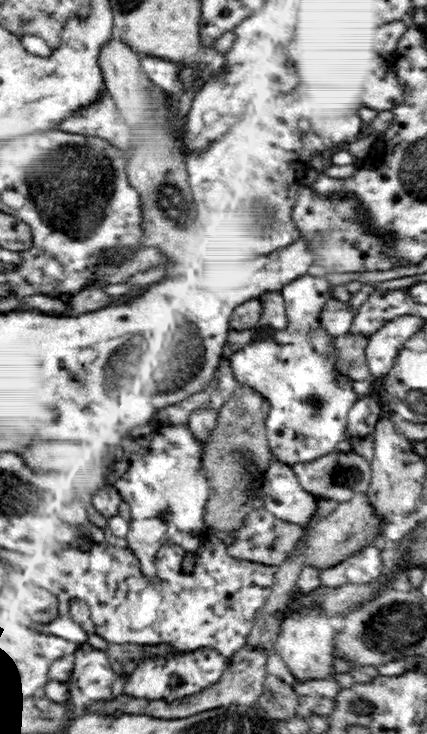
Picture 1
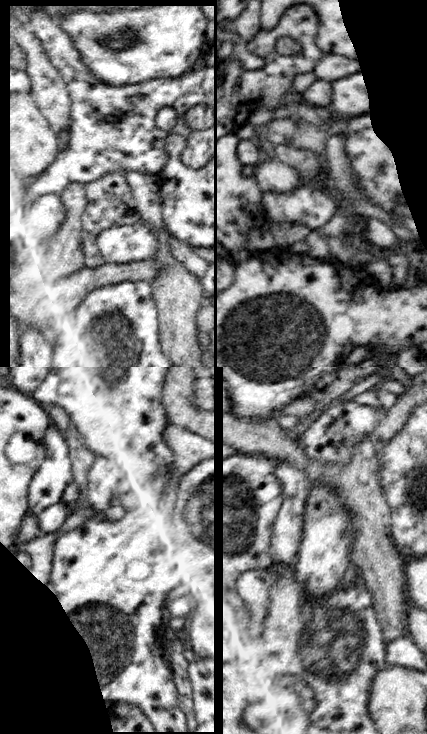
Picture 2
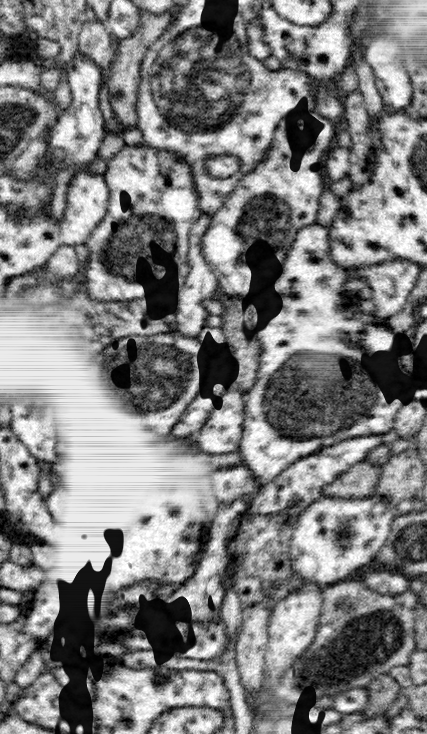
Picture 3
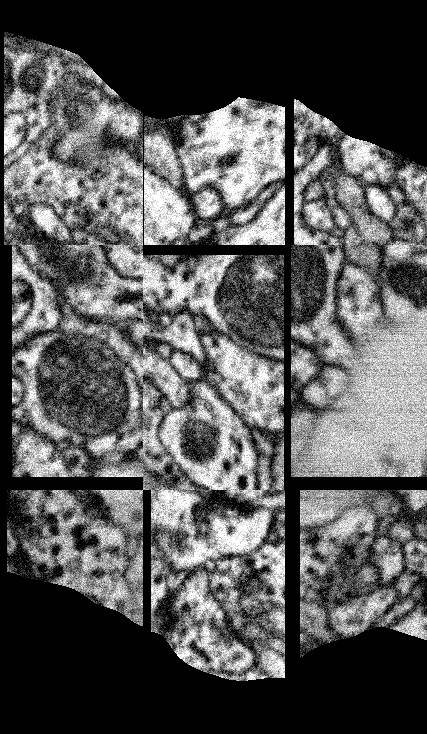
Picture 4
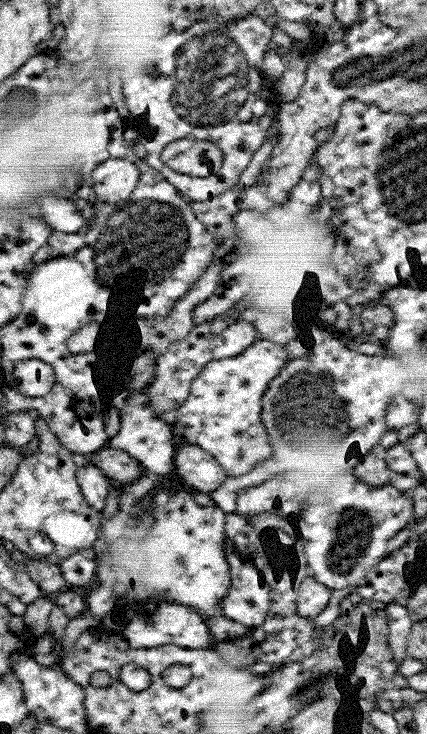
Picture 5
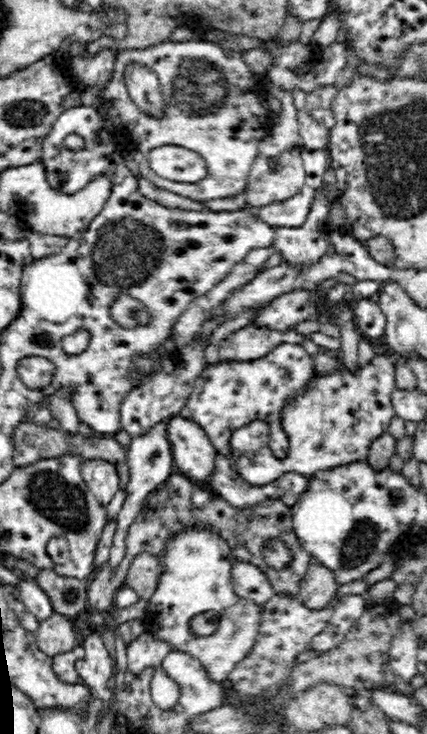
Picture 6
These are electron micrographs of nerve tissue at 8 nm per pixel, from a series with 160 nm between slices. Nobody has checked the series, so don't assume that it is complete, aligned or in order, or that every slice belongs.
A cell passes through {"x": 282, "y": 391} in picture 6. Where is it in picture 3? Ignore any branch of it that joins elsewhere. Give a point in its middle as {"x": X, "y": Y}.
{"x": 221, "y": 434}

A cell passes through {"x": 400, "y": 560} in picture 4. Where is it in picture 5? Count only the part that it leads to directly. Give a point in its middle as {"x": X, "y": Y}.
{"x": 79, "y": 570}

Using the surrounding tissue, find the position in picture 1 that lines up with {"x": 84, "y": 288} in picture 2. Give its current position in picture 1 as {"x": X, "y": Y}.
{"x": 320, "y": 473}

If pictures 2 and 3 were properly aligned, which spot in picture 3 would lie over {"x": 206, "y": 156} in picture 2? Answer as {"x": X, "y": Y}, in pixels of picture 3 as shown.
{"x": 141, "y": 573}

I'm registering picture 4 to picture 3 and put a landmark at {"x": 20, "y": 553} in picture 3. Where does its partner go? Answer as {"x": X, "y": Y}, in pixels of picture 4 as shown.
{"x": 358, "y": 571}

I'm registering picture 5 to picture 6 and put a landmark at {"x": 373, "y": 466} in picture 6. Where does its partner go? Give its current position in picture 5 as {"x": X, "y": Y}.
{"x": 370, "y": 461}

